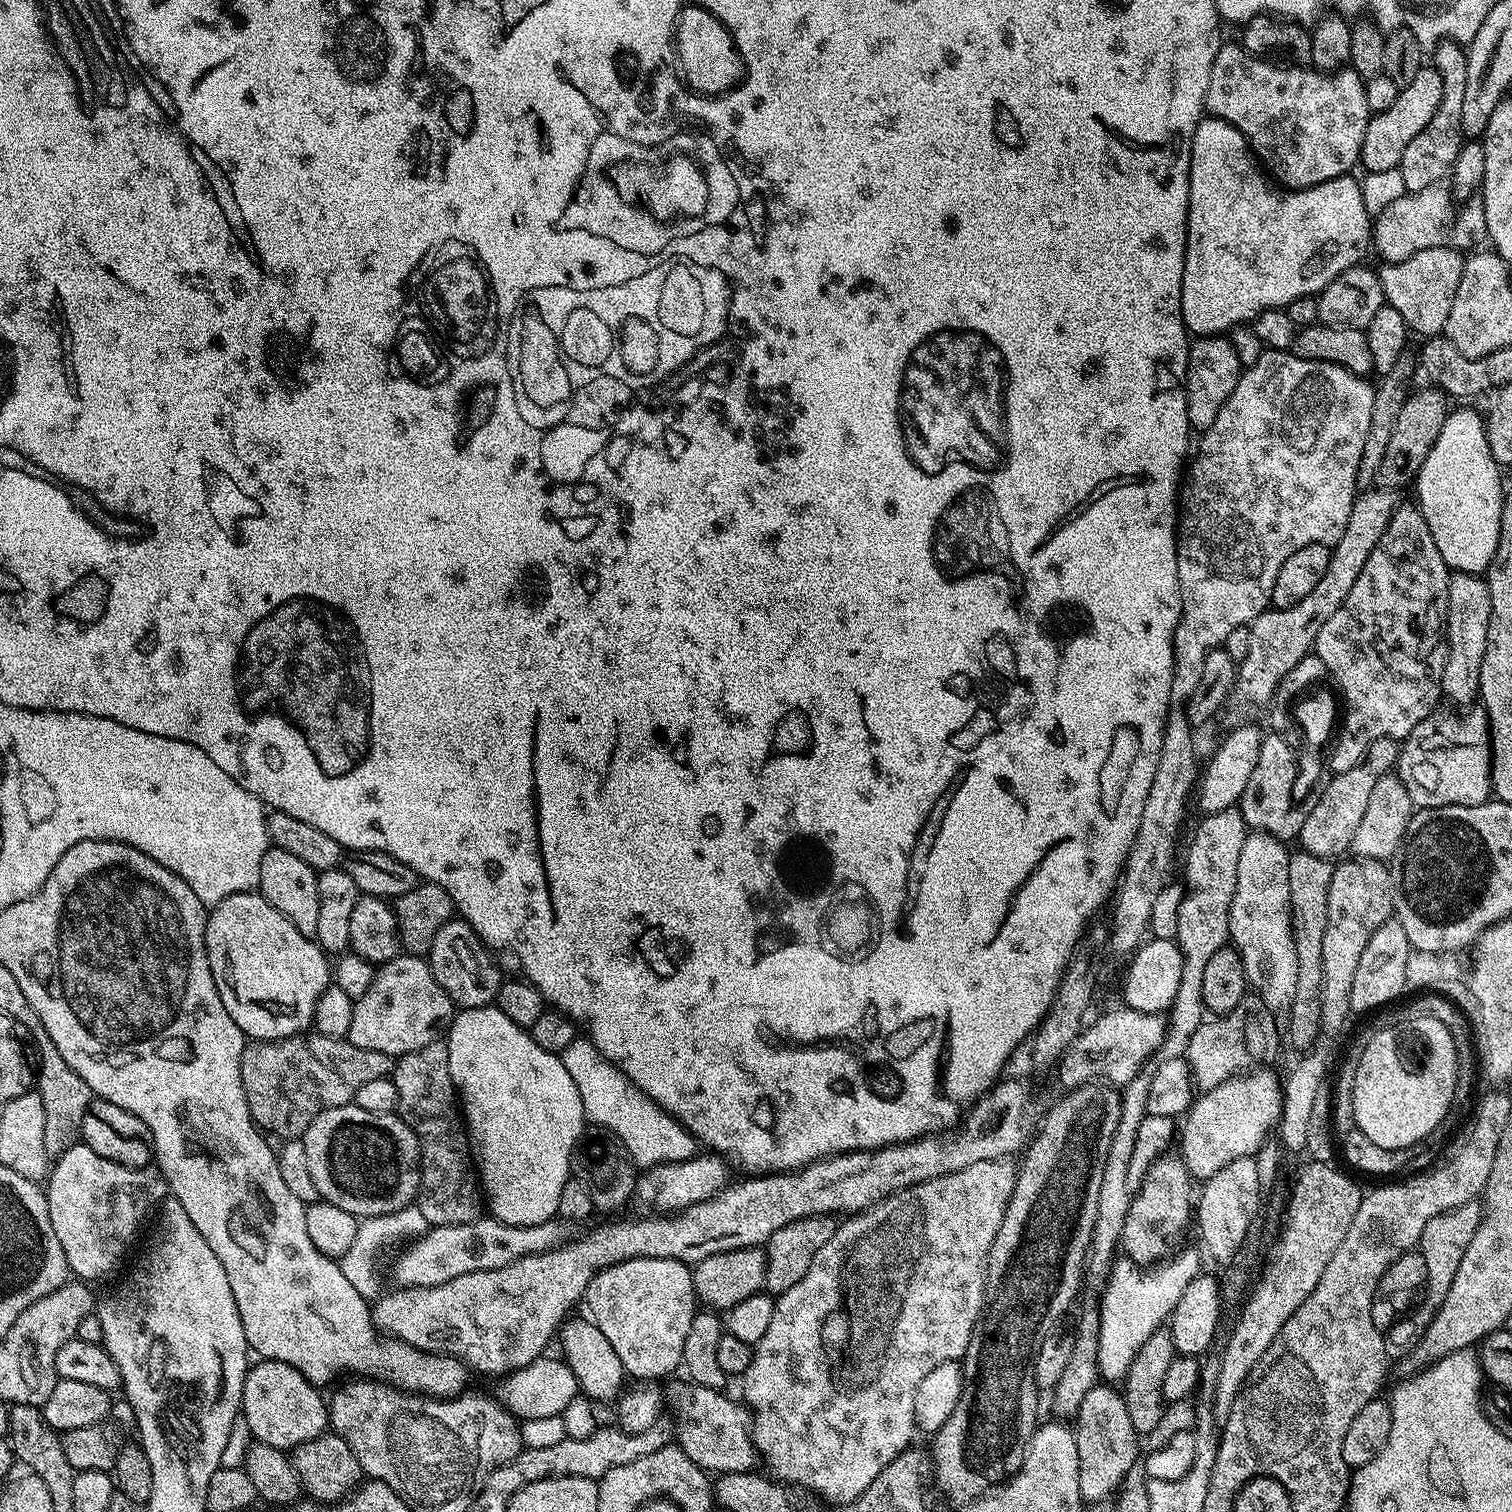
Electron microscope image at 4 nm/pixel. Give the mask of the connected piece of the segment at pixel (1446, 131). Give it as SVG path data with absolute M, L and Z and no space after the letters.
M1442 40L1431 53L1430 60L1438 74L1442 74L1442 106L1438 106L1438 111L1434 118L1430 118L1426 130L1422 130L1402 154L1399 170L1405 192L1426 190L1426 186L1445 179L1461 159L1460 147L1466 143L1462 130L1462 101L1466 95L1468 53L1455 40Z

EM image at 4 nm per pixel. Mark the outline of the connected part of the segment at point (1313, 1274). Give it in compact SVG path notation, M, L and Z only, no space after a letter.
M1322 1160L1306 1164L1292 1184L1288 1213L1280 1228L1280 1237L1272 1248L1272 1257L1224 1344L1224 1354L1216 1373L1216 1395L1212 1398L1212 1415L1217 1421L1228 1419L1234 1398L1242 1390L1250 1370L1258 1366L1262 1354L1270 1350L1270 1342L1274 1342L1298 1306L1310 1298L1314 1286L1318 1286L1318 1278L1322 1278L1330 1258L1334 1258L1334 1250L1342 1246L1342 1238L1346 1238L1354 1214L1358 1214L1362 1188L1347 1176L1347 1171L1339 1172L1331 1168L1331 1163Z

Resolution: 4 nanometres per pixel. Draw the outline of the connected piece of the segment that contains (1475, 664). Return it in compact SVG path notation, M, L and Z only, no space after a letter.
M1452 572L1448 578L1448 627L1446 629L1448 653L1442 670L1442 686L1440 687L1443 699L1452 703L1449 705L1472 706L1477 703L1482 678L1482 658L1486 658L1486 634L1490 634L1490 586L1487 579L1480 574Z

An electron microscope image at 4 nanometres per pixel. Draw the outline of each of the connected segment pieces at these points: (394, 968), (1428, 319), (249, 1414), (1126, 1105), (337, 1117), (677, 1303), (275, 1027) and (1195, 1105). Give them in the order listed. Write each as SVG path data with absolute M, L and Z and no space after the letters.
M397 954L390 962L375 969L370 990L366 990L362 998L354 1001L346 1039L362 1050L378 1050L387 1056L399 1058L414 1050L422 1050L422 1046L430 1046L430 1042L441 1039L451 1026L453 1015L452 999L446 994L446 990L442 990L442 986L438 986L438 978L434 978L427 959L422 956Z
M1427 248L1418 250L1406 262L1379 265L1385 301L1406 318L1409 326L1415 326L1415 335L1417 332L1420 338L1431 338L1443 333L1446 318L1450 318L1450 306L1454 306L1454 294L1458 294L1458 282L1462 282L1465 259L1465 253L1458 248Z
M257 1359L244 1379L240 1403L242 1419L248 1423L253 1441L291 1450L329 1431L328 1405L320 1392L321 1389L311 1384L294 1366L277 1360Z
M1233 806L1226 810L1209 813L1196 828L1194 836L1188 848L1186 856L1186 888L1184 887L1183 899L1177 912L1177 934L1175 941L1183 956L1182 982L1178 982L1178 994L1174 994L1174 1002L1166 1016L1166 1031L1158 1050L1145 1064L1140 1067L1136 1077L1128 1084L1123 1085L1120 1092L1120 1113L1118 1114L1118 1130L1114 1130L1114 1138L1110 1140L1110 1150L1106 1152L1106 1167L1102 1170L1102 1190L1098 1193L1098 1218L1094 1222L1092 1231L1092 1247L1088 1249L1086 1270L1093 1278L1107 1281L1109 1272L1112 1271L1114 1261L1121 1247L1120 1235L1122 1226L1126 1226L1126 1210L1130 1210L1130 1202L1134 1195L1134 1189L1130 1186L1130 1158L1134 1155L1134 1141L1138 1139L1138 1126L1142 1126L1142 1118L1149 1116L1146 1098L1150 1096L1150 1082L1154 1082L1154 1074L1162 1062L1170 1062L1174 1058L1184 1056L1190 1046L1190 1038L1194 1038L1194 1030L1204 1023L1206 1009L1202 1002L1202 977L1205 973L1205 965L1212 955L1218 952L1229 941L1229 912L1233 904L1234 892L1237 890L1238 859L1245 846L1245 838L1248 835L1248 827L1241 816L1239 807Z
M355 1102L322 1110L322 1114L310 1122L302 1139L306 1146L306 1163L310 1165L310 1178L314 1178L320 1199L342 1206L342 1210L357 1218L394 1214L394 1210L402 1210L415 1201L420 1190L420 1143L407 1120L401 1120L396 1112L374 1114L362 1110Z
M630 1258L602 1270L584 1292L583 1303L588 1303L587 1315L606 1334L606 1342L614 1346L618 1362L622 1362L629 1377L637 1376L640 1382L656 1382L659 1376L668 1376L681 1367L682 1346L686 1346L686 1334L690 1334L694 1315L692 1268L670 1258Z
M259 891L239 892L233 896L227 896L222 902L218 902L211 911L208 912L208 921L206 922L206 954L210 962L210 970L214 974L214 986L218 986L218 998L222 998L222 1006L226 1006L226 1014L234 1018L236 1025L244 1032L249 1041L253 1040L281 1040L307 1033L313 1027L316 1019L316 1003L322 998L322 994L330 987L330 981L333 979L334 972L330 967L329 957L321 950L320 945L310 936L304 936L298 930L294 930L294 922L286 918L266 898L261 896Z
M1268 1066L1231 1076L1222 1086L1197 1095L1183 1117L1184 1125L1178 1128L1178 1155L1188 1167L1189 1177L1203 1182L1238 1158L1255 1157L1265 1147L1268 1131L1279 1125L1283 1101L1281 1077L1276 1077Z

